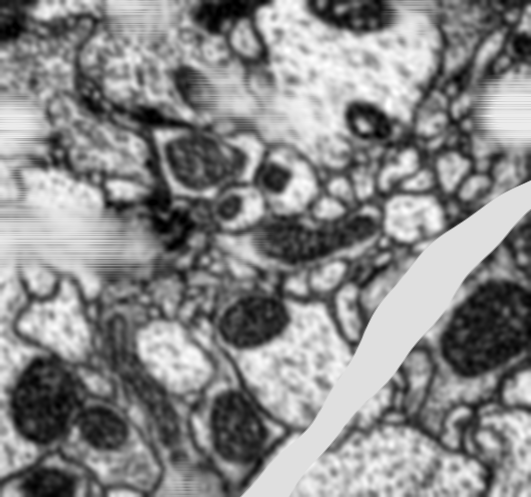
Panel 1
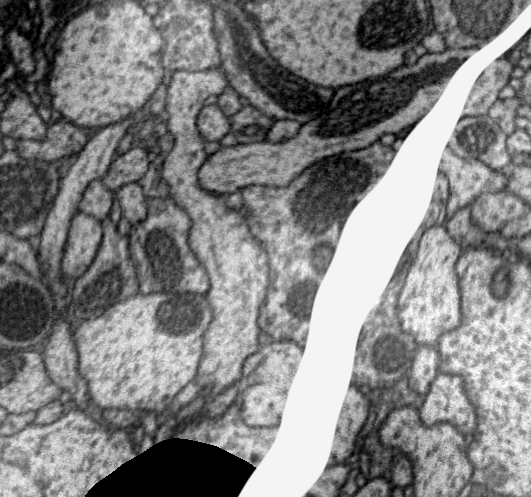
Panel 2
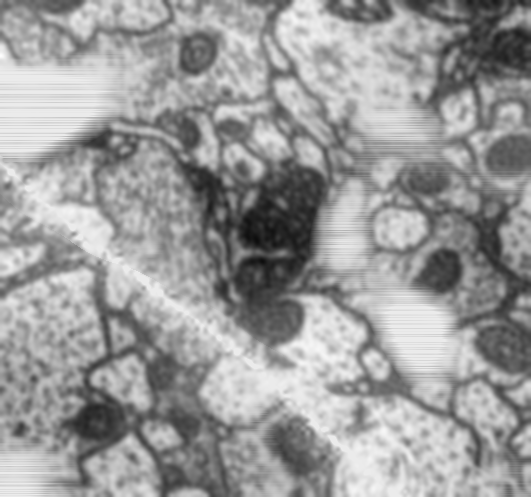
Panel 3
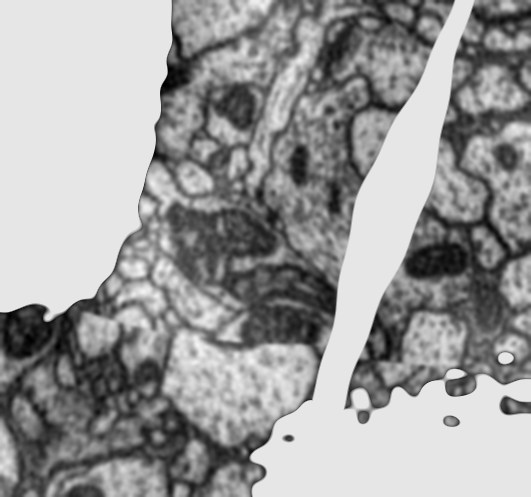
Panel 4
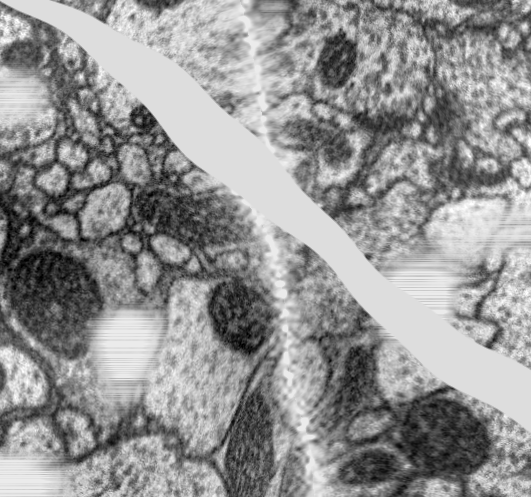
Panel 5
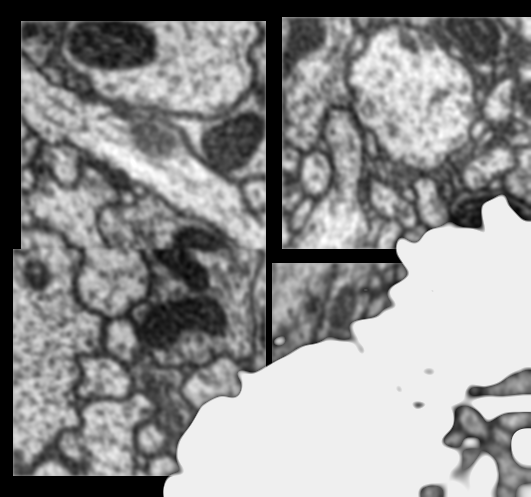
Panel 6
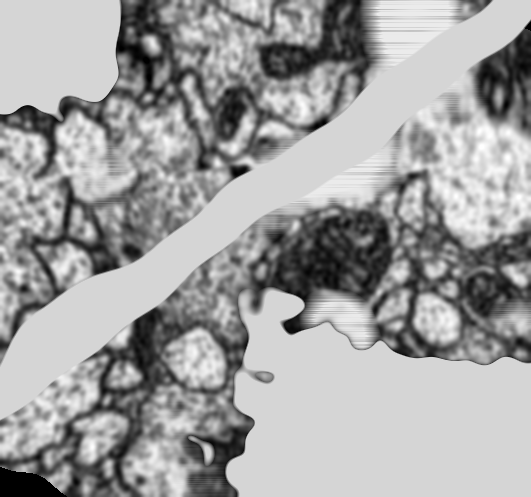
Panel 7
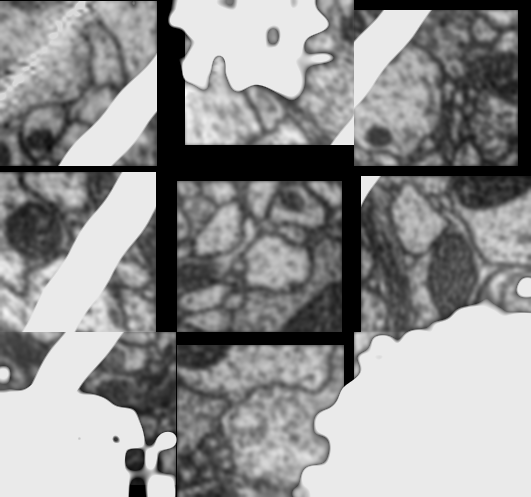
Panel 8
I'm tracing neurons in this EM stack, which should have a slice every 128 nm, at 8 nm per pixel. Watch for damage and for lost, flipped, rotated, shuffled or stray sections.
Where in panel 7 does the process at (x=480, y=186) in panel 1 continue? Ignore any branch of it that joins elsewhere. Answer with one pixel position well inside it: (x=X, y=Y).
(x=519, y=273)

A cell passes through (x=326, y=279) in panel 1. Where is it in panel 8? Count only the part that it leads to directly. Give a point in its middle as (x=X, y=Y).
(x=203, y=299)

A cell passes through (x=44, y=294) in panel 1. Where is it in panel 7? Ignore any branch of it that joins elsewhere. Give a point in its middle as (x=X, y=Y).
(x=83, y=228)

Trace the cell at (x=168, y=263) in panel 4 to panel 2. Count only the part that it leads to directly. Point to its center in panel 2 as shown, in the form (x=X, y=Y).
(x=160, y=247)

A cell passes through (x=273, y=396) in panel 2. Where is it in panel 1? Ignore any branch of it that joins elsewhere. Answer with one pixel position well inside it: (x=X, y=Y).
(x=165, y=350)

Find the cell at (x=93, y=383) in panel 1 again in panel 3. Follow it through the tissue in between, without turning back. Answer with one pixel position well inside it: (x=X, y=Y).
(x=161, y=435)

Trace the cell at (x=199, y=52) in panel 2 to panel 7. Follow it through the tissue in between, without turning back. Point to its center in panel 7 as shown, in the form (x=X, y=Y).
(x=294, y=76)

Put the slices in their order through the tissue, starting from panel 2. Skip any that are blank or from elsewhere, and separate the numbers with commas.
2, 6, 4, 7, 3, 8, 5, 1

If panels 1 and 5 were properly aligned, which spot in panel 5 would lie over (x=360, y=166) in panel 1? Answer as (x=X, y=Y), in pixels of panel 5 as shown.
(x=156, y=150)

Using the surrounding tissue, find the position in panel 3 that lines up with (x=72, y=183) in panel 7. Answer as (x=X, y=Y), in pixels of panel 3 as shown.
(x=109, y=304)

